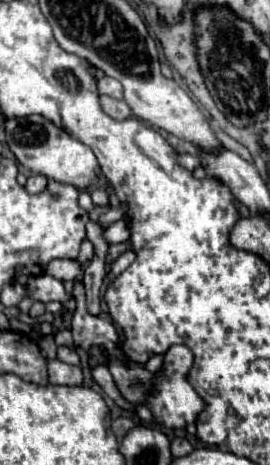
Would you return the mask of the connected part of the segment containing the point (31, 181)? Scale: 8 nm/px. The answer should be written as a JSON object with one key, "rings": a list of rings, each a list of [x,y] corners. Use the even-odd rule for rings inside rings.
{"rings":[[[30,176],[26,182],[26,190],[30,194],[40,194],[42,190],[46,190],[46,184],[48,184],[48,180],[44,176]]]}

